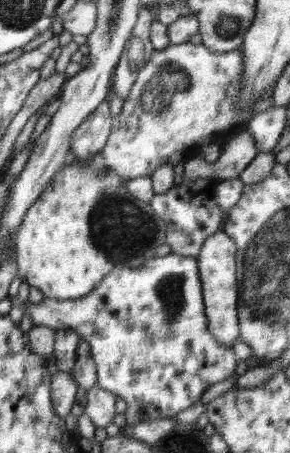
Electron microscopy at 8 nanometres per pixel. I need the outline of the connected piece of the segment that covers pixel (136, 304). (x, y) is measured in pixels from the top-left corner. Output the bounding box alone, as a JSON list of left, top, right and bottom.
[23,253,238,429]

